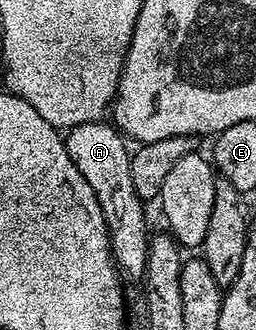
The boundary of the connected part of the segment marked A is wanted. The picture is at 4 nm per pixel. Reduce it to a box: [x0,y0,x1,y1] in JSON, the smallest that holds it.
[64,120,147,282]

